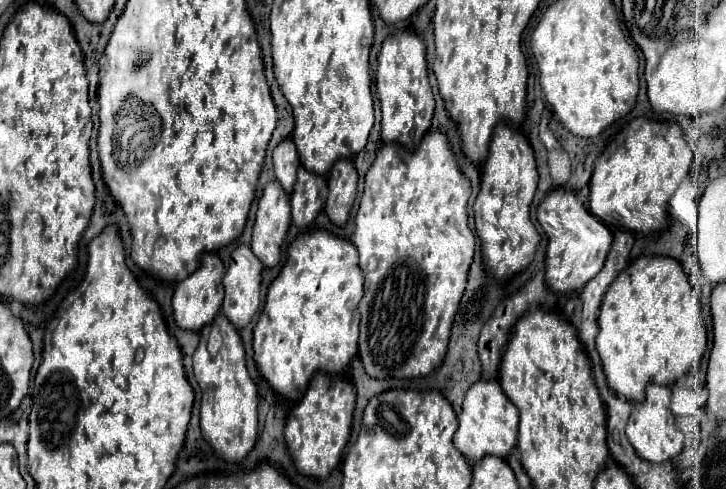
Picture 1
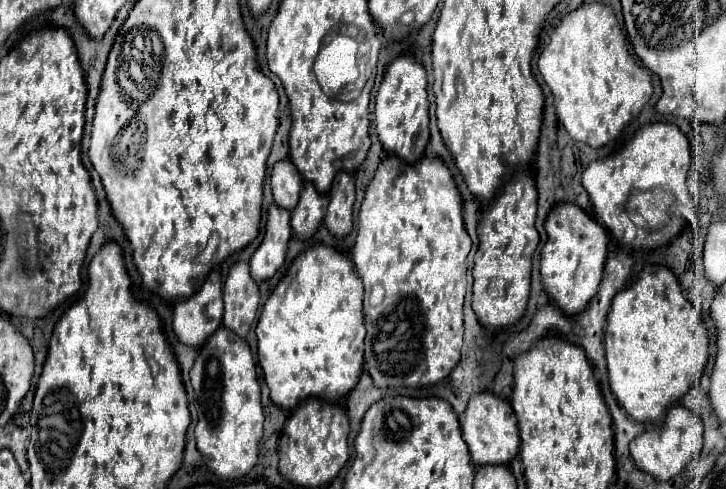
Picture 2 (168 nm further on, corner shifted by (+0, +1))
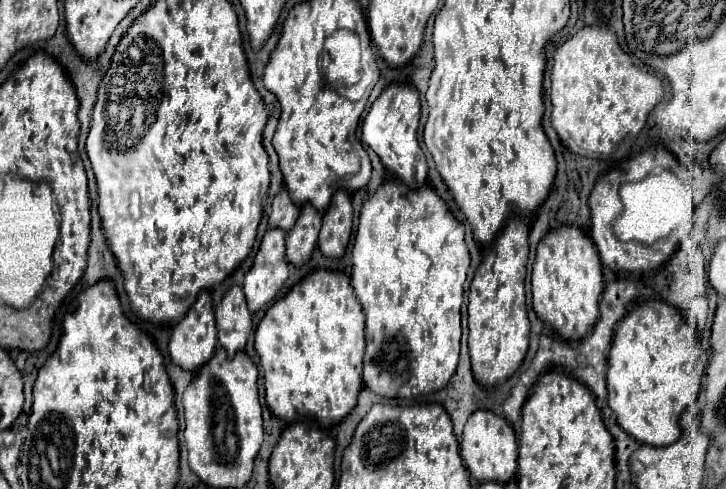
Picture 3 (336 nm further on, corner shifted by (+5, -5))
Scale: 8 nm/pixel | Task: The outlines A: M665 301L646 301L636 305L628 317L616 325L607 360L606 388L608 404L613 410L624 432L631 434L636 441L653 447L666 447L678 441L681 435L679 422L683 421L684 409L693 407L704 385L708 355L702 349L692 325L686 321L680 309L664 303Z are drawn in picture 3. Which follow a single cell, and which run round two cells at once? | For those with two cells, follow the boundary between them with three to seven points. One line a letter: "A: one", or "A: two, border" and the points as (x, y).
A: one

